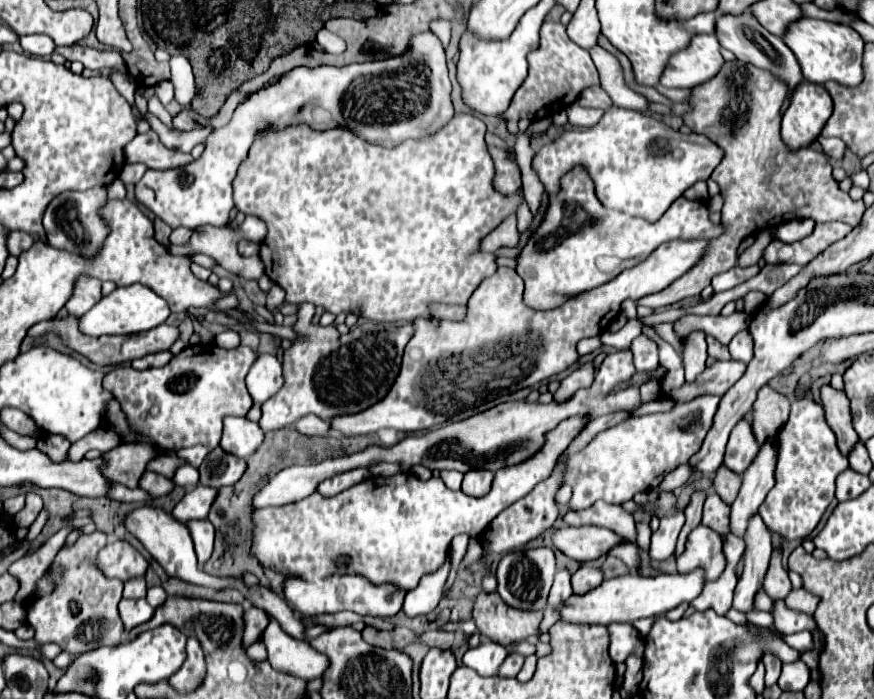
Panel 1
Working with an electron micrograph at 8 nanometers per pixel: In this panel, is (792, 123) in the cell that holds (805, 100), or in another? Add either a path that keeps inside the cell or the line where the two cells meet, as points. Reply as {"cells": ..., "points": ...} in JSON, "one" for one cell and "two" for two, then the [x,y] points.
{"cells":"one","points":[[796,100]]}

